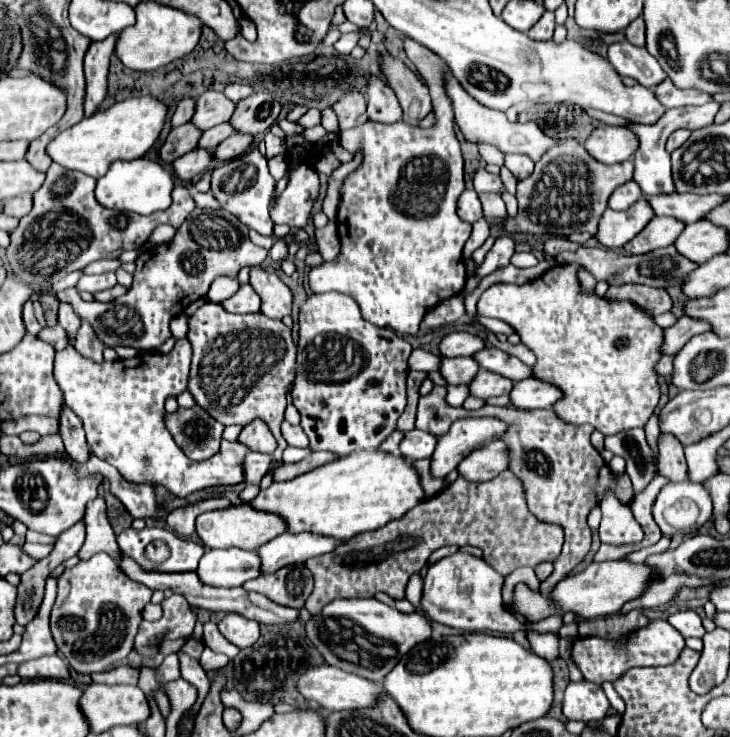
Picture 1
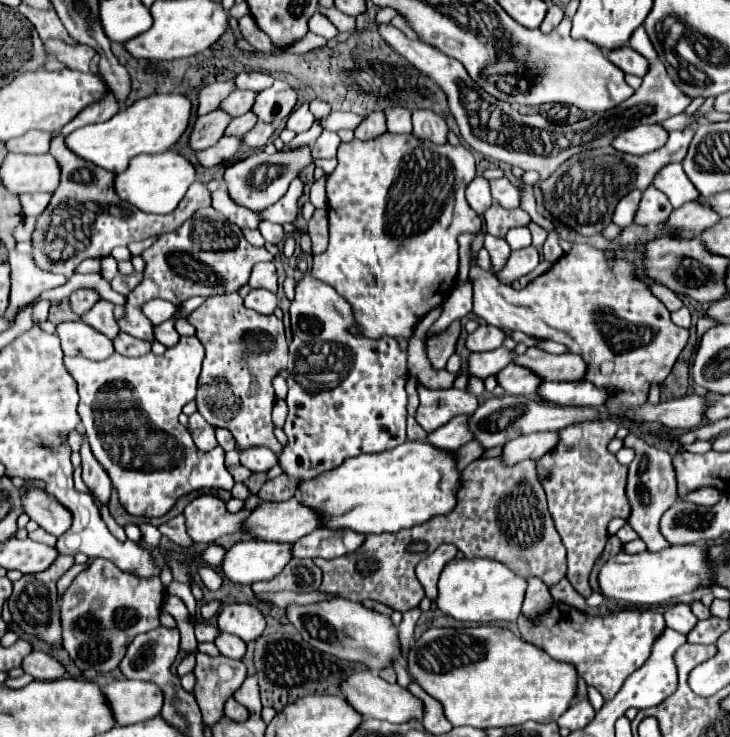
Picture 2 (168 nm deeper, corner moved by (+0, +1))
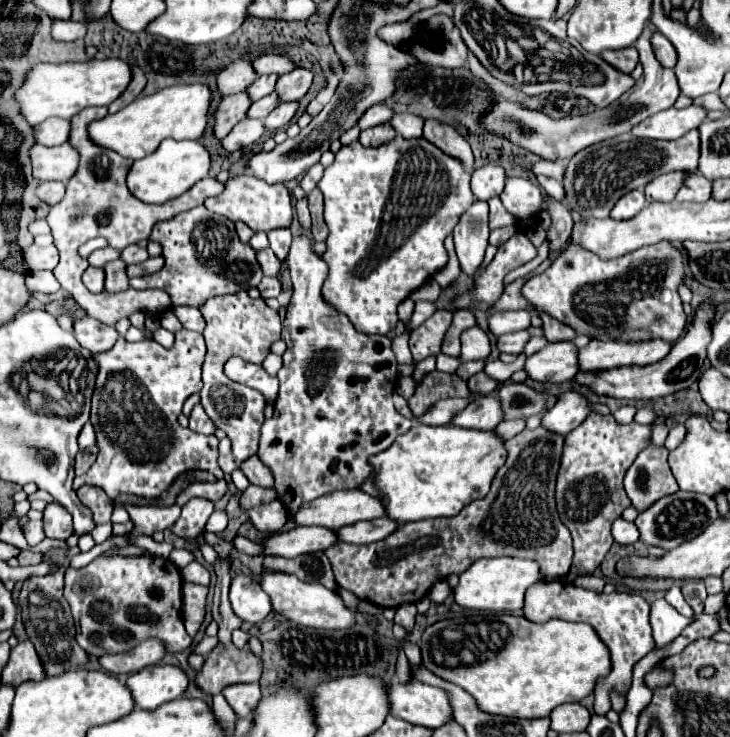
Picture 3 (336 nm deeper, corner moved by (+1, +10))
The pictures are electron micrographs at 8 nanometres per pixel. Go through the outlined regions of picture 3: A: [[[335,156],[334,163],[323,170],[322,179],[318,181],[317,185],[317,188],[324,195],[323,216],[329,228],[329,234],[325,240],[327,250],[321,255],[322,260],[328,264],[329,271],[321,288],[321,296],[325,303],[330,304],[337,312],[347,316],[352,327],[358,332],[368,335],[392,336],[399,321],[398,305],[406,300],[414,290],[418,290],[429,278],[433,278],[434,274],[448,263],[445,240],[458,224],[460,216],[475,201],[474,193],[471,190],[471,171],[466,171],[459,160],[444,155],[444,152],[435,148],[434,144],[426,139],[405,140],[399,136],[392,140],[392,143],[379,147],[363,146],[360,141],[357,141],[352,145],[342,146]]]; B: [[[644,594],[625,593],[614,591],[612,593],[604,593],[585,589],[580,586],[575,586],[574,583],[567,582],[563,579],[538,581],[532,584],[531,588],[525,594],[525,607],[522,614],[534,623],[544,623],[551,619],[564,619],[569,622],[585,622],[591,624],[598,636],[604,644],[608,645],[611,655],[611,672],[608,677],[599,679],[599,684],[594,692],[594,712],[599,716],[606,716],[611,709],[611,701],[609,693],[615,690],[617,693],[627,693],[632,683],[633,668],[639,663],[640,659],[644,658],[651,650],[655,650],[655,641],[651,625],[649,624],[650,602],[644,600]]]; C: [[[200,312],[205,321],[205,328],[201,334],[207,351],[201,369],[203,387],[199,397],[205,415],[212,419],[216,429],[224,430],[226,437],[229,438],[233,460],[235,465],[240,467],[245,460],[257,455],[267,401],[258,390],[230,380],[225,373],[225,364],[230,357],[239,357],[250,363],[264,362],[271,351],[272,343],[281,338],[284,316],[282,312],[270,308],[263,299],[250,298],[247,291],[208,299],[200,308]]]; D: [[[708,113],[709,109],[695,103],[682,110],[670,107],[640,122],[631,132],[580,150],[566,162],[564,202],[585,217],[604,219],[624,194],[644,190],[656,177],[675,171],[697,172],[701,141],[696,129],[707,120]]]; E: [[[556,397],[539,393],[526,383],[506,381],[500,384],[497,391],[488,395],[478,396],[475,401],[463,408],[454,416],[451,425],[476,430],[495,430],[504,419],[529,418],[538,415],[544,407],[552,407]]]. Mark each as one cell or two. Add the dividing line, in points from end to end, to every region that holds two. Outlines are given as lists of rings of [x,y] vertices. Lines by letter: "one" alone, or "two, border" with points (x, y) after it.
A: one
B: one
C: one
D: two, border (695, 130), (691, 130), (673, 139), (638, 137), (630, 132)
E: two, border (497, 391), (502, 405), (505, 418)

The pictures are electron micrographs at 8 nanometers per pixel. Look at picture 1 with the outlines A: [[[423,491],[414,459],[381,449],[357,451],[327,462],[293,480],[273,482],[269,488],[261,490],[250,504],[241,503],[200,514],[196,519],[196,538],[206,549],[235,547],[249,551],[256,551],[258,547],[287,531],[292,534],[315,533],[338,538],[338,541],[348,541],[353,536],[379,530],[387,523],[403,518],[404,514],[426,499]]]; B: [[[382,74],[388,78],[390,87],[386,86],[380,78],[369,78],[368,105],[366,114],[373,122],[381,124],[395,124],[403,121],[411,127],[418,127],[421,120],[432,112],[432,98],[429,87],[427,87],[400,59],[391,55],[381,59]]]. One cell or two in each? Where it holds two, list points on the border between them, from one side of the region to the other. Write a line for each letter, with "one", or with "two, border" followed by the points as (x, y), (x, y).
A: two, border (249, 504), (256, 509), (276, 513), (284, 520), (288, 530)
B: two, border (390, 86), (401, 108), (402, 120)

